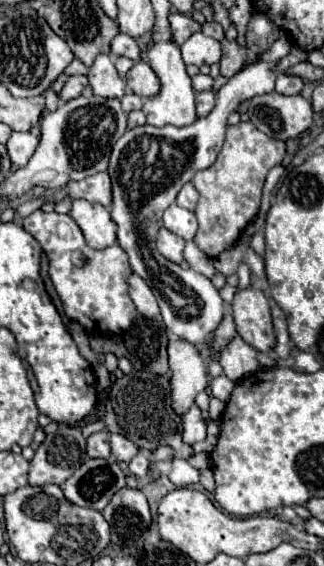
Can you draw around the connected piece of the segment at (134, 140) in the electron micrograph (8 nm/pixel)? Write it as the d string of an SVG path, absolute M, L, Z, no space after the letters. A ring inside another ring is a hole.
M277 39L267 51L259 53L251 59L237 75L233 75L219 91L217 103L213 111L205 117L199 117L195 123L185 127L165 125L161 129L145 125L137 129L127 129L123 137L115 143L111 161L109 161L109 177L113 183L113 209L111 217L117 223L117 241L127 251L131 269L145 279L145 283L153 289L155 299L159 303L163 321L167 329L195 347L207 347L213 339L215 329L223 319L225 301L219 291L211 285L211 281L189 267L177 265L161 257L155 247L157 231L161 229L163 211L175 201L179 189L193 179L193 175L201 169L207 169L217 159L225 131L227 117L237 109L241 101L253 99L255 95L271 93L275 89L275 65L291 51L291 43L287 39ZM151 147L159 147L155 159L147 163L145 155ZM189 303L199 305L199 313L183 313L183 307Z

